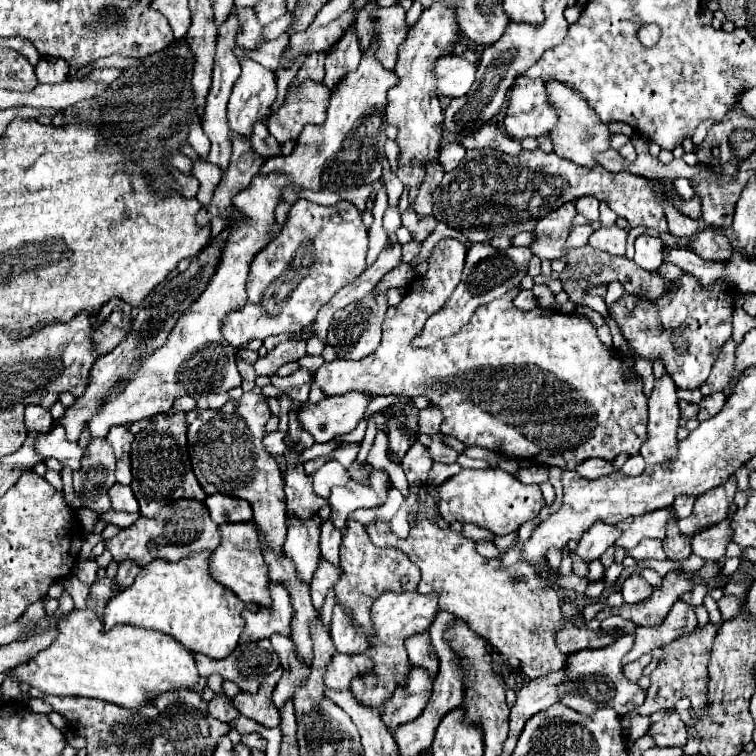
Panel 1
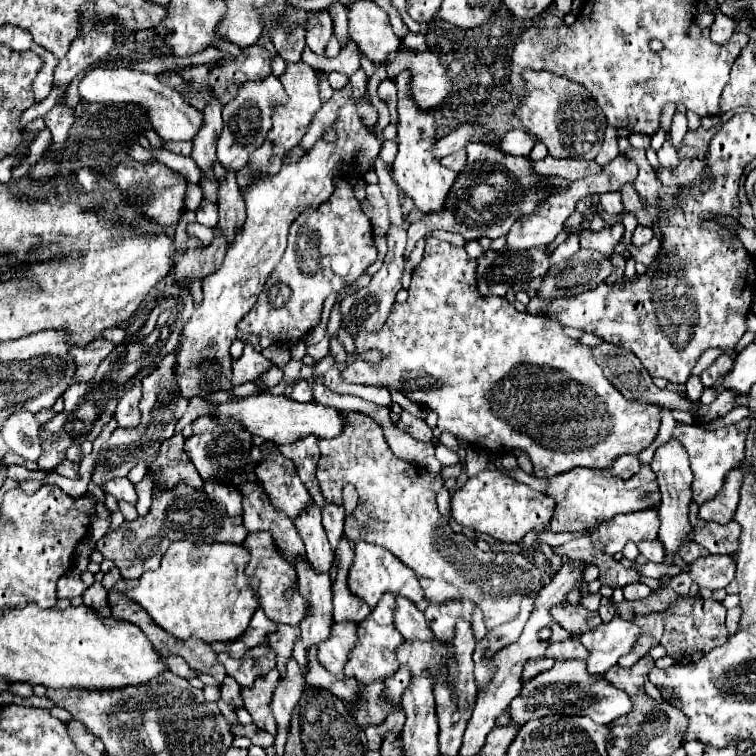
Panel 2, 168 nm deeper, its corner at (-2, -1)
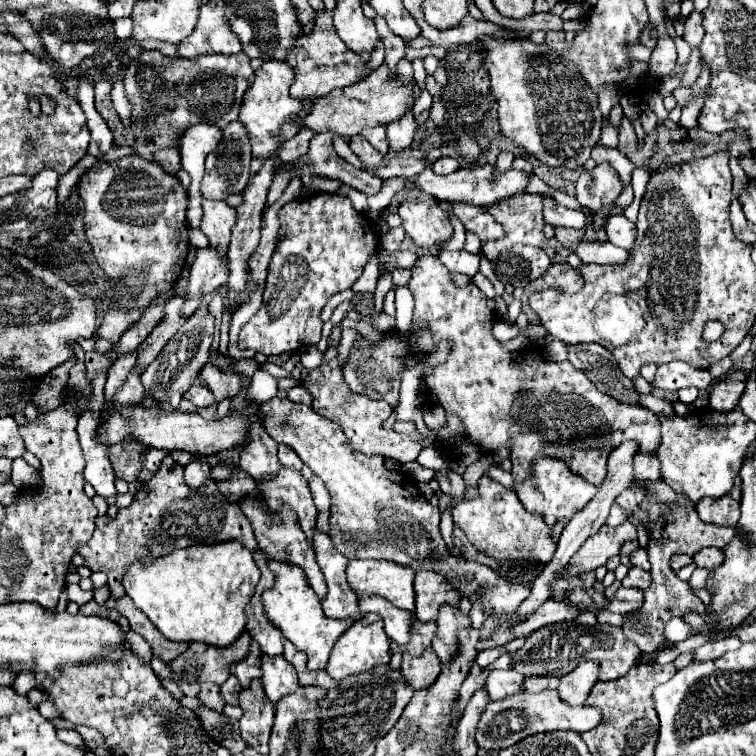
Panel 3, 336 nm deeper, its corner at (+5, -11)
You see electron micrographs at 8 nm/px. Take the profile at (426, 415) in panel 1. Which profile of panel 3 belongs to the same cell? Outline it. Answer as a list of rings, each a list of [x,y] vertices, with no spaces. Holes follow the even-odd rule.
[[[330,360],[314,370],[306,378],[302,378],[302,386],[310,392],[312,396],[312,408],[320,414],[330,418],[332,422],[340,424],[344,434],[348,436],[352,448],[364,452],[364,454],[380,454],[384,458],[392,458],[400,464],[414,462],[418,458],[418,452],[424,448],[422,444],[410,440],[408,436],[400,436],[394,430],[384,430],[383,423],[390,417],[390,405],[383,400],[373,400],[368,396],[354,394],[344,378],[342,378],[342,362],[340,360]]]

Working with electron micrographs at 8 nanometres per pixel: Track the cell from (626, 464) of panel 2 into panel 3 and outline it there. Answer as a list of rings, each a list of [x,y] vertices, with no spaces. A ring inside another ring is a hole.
[[[636,454],[634,456],[634,480],[656,480],[660,476],[660,462],[654,454]]]

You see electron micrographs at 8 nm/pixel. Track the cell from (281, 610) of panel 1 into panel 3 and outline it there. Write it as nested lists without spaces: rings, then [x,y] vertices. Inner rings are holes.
[[[242,632],[240,638],[226,648],[190,642],[188,650],[170,662],[174,670],[174,680],[186,692],[186,696],[196,694],[196,680],[224,684],[224,680],[228,678],[228,666],[240,662],[248,654],[250,642],[252,638],[248,632]]]

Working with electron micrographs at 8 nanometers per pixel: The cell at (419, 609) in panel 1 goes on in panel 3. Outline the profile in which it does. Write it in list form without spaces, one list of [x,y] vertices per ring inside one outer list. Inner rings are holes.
[[[366,614],[364,618],[356,620],[352,624],[352,628],[348,628],[340,640],[336,642],[332,654],[330,654],[330,662],[326,666],[326,672],[334,678],[334,680],[344,680],[350,674],[360,674],[360,672],[368,672],[376,666],[386,666],[390,662],[390,640],[384,632],[384,622],[380,620],[380,616],[376,614]]]

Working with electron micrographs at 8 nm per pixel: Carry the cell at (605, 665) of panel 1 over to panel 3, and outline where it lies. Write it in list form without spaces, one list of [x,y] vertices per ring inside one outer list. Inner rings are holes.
[[[544,690],[538,694],[530,692],[518,692],[514,696],[508,696],[498,702],[488,702],[478,728],[476,728],[476,742],[480,748],[494,750],[494,748],[508,748],[516,742],[520,742],[526,736],[538,734],[538,732],[548,732],[548,730],[574,730],[574,732],[586,732],[592,730],[600,724],[602,716],[598,708],[592,708],[588,704],[572,706],[564,704],[560,700],[558,690]]]

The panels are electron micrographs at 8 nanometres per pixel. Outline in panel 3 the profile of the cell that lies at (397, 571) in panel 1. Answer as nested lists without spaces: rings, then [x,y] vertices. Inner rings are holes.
[[[350,560],[348,562],[348,584],[354,594],[360,596],[382,596],[396,608],[414,612],[414,574],[410,568],[400,568],[386,560]]]

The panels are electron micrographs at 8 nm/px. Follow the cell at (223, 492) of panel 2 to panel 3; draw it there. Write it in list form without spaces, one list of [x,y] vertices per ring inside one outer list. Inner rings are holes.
[[[204,458],[192,460],[188,466],[184,466],[184,480],[190,488],[200,488],[210,478],[210,466]]]

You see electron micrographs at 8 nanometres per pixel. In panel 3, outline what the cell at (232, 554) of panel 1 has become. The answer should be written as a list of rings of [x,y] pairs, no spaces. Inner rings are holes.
[[[268,558],[268,568],[274,574],[274,588],[262,592],[262,604],[268,620],[282,630],[282,634],[296,646],[308,654],[310,670],[324,670],[330,658],[330,652],[336,640],[354,624],[354,620],[330,620],[322,612],[322,604],[306,582],[306,576],[294,564],[284,564]]]

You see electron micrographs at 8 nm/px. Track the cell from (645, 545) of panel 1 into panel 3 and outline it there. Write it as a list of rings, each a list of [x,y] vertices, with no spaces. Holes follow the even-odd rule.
[[[636,548],[636,550],[630,554],[630,562],[632,562],[632,566],[638,566],[638,568],[644,568],[644,570],[650,570],[648,554],[646,554],[646,550],[642,550],[642,548]]]

